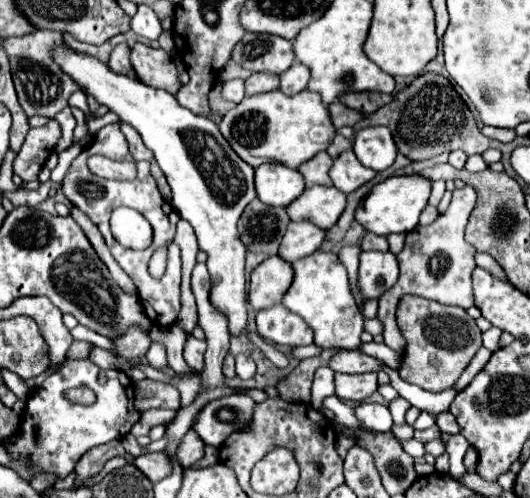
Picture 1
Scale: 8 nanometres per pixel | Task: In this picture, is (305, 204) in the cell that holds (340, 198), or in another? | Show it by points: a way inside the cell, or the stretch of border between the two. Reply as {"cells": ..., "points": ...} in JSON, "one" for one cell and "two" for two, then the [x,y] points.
{"cells":"one","points":[[324,207]]}

